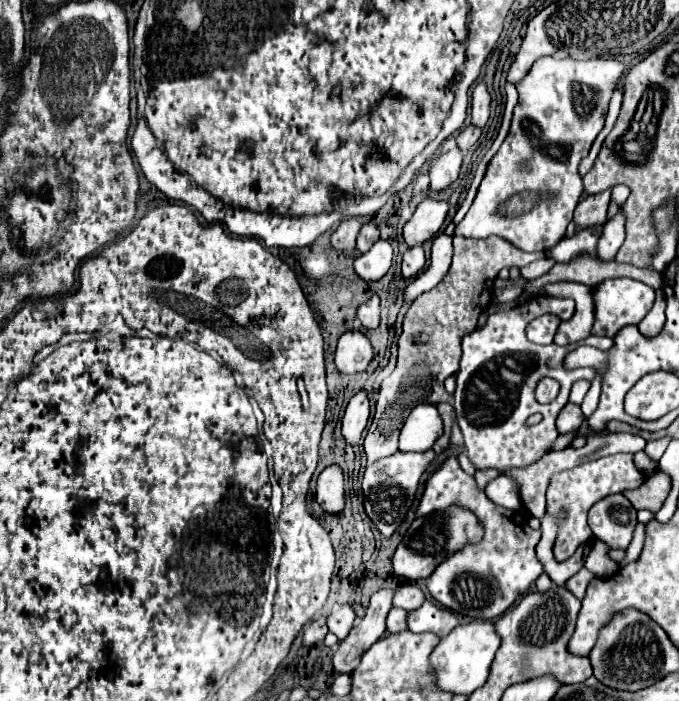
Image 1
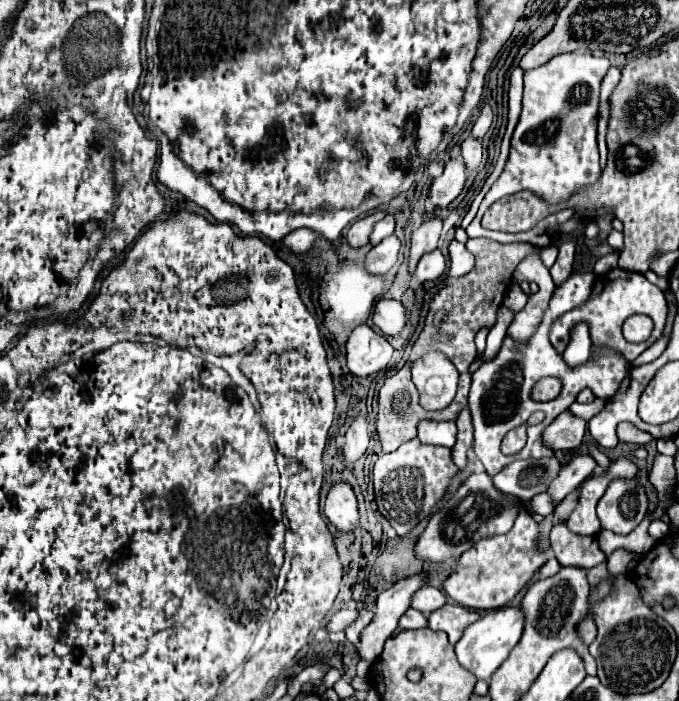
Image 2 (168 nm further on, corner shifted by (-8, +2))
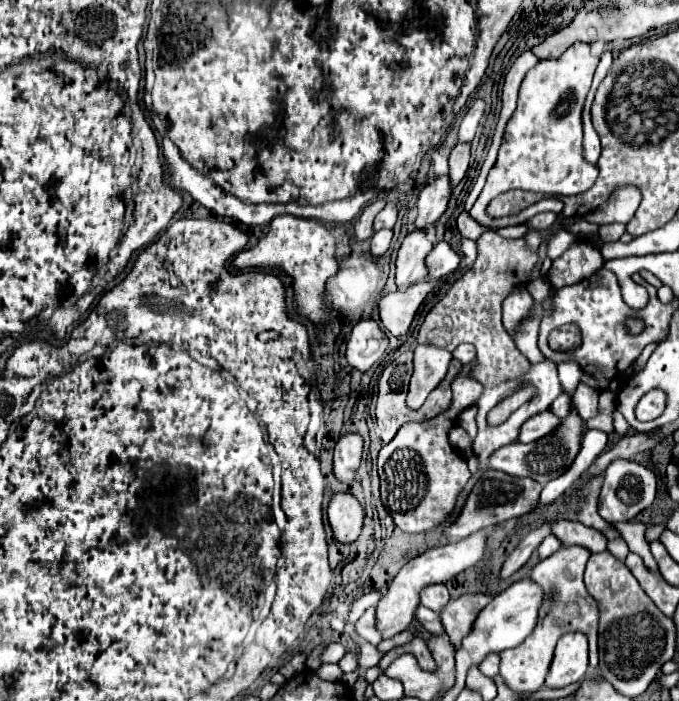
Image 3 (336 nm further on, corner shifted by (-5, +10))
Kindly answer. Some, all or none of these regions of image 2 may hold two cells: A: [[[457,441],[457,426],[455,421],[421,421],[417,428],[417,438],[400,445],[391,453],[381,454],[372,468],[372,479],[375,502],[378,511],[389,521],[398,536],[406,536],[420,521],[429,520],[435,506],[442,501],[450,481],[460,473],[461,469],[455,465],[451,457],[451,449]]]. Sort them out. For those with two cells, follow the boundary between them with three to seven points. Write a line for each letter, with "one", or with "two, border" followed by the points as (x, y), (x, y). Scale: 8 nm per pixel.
A: two, border (416, 438), (424, 443), (446, 446), (450, 450)

